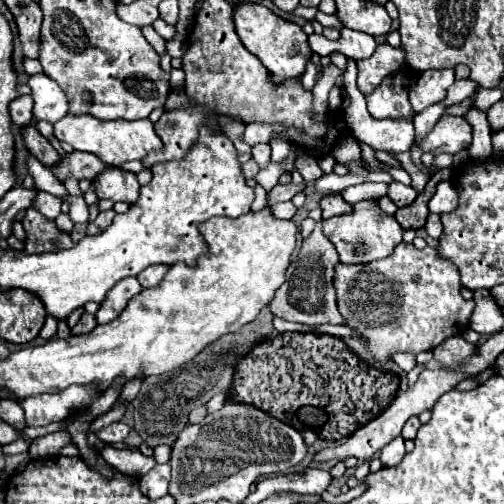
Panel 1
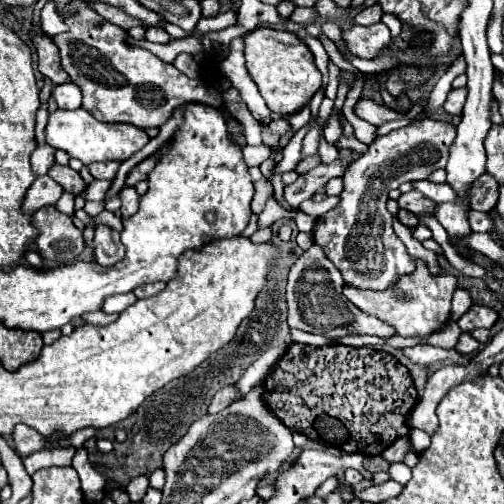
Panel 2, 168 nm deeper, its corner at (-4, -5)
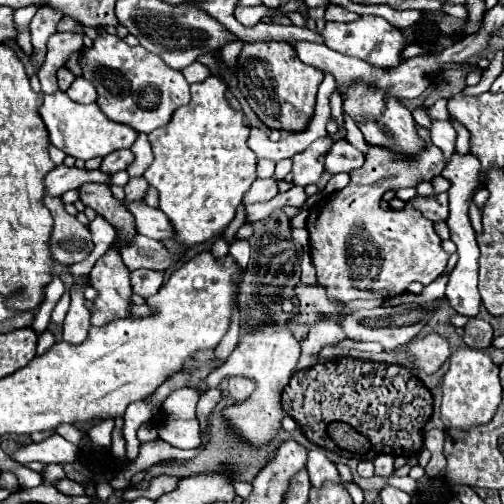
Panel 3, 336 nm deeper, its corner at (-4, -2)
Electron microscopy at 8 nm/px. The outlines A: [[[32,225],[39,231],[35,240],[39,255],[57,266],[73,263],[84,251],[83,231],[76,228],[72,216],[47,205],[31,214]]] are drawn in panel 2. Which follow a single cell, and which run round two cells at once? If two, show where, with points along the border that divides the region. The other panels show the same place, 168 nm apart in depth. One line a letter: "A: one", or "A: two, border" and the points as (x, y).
A: one

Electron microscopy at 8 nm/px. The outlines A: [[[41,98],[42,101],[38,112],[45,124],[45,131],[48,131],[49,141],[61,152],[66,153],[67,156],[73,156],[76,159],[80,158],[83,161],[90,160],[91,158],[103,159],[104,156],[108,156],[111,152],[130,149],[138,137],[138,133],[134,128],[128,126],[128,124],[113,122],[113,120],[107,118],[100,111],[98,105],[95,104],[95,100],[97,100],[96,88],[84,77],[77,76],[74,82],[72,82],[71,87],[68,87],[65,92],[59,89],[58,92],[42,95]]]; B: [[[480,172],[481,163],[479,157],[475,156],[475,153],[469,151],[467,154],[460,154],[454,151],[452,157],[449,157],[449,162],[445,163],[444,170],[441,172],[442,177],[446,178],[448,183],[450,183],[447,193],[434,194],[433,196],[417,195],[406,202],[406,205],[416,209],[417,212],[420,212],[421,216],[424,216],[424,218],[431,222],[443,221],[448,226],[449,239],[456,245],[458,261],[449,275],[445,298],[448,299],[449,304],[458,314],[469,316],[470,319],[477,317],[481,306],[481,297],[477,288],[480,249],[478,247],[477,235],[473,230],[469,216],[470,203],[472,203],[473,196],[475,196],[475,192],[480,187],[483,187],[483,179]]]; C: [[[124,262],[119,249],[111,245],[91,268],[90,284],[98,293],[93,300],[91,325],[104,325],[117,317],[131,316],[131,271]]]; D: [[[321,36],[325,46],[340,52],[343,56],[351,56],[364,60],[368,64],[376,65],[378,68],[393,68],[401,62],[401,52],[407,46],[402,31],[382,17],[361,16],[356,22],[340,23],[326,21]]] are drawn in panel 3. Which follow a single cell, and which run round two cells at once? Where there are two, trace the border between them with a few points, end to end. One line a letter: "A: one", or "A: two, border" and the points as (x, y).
A: two, border (65, 92), (74, 101), (79, 103), (94, 103)
B: two, border (447, 193), (448, 213), (443, 221)
C: one
D: one

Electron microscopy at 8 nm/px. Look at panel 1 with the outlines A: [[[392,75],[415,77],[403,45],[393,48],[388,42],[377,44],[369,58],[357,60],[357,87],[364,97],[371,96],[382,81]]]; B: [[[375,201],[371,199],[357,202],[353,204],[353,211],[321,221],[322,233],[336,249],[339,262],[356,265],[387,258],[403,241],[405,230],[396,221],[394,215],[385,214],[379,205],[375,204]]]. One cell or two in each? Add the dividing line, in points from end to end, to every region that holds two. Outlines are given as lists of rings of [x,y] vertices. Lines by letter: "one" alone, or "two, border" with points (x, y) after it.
A: one
B: one

